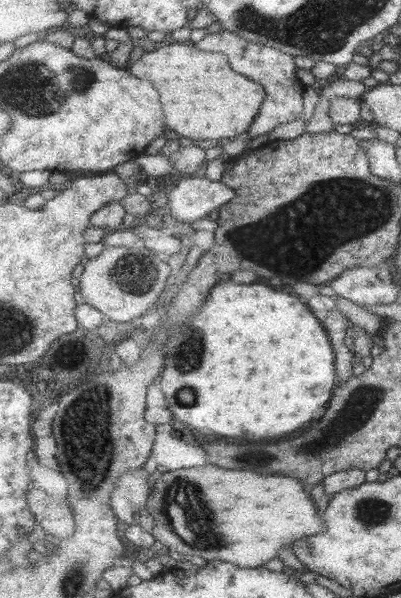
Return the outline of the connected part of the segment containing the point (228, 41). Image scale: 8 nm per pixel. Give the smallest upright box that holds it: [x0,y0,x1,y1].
[194,30,306,138]

